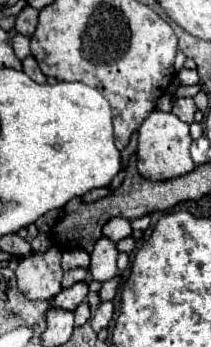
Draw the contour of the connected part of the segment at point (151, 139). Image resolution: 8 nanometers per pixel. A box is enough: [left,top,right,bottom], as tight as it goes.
[138,110,194,180]

